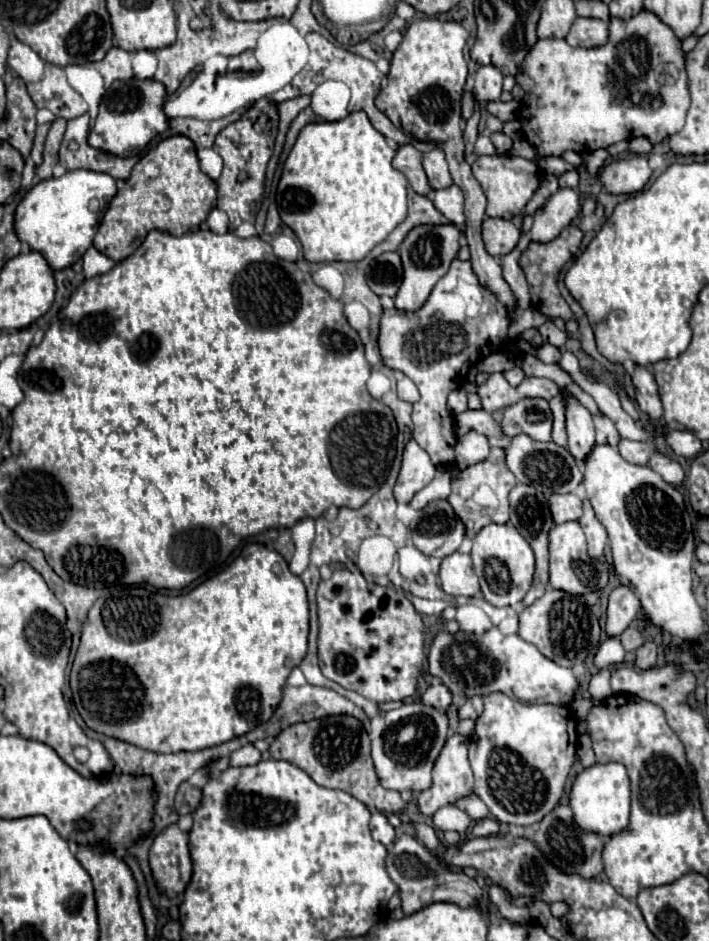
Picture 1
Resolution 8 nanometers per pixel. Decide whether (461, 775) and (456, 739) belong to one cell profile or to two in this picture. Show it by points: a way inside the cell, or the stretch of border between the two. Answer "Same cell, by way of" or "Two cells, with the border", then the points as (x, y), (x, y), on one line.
Same cell, by way of (454, 751)

